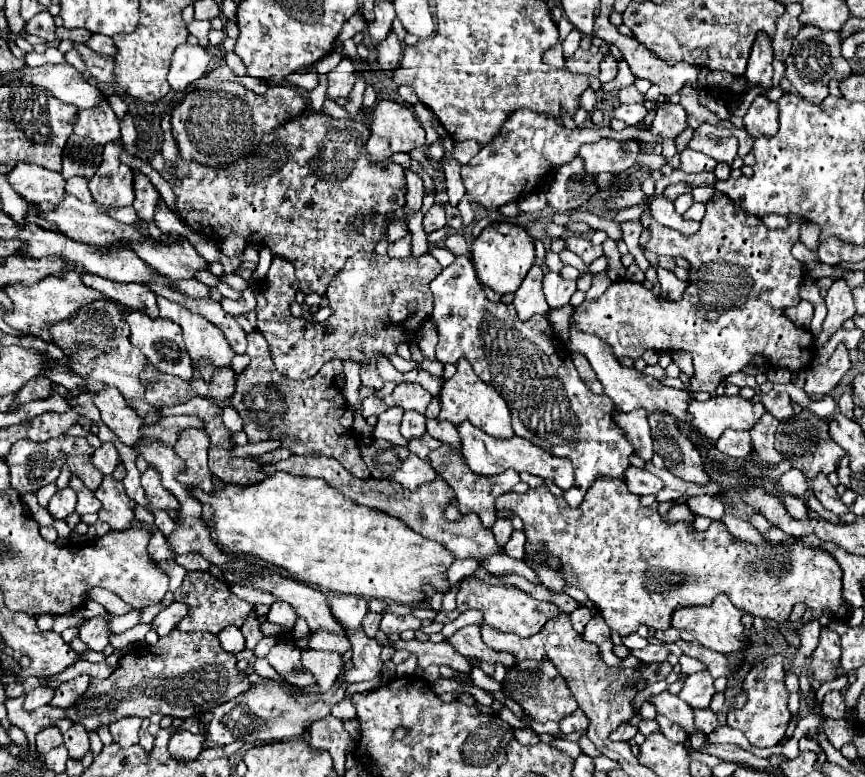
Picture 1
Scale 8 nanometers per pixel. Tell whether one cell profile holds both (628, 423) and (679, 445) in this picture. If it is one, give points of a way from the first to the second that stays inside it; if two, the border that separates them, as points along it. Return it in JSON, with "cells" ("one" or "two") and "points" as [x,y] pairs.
{"cells":"two","points":[[648,415],[650,433],[654,444],[654,451]]}

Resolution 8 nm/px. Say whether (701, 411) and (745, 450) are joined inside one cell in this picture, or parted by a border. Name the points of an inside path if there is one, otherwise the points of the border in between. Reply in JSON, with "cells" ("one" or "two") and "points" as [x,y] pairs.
{"cells":"two","points":[[716,441],[719,440],[719,438],[728,429],[750,431]]}

